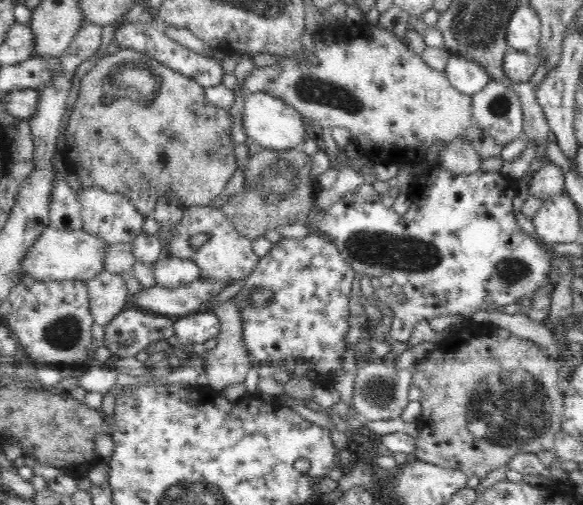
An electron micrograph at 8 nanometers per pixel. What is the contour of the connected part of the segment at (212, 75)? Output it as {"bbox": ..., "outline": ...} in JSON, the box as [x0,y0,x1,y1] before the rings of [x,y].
{"bbox":[113,19,225,87],"outline":[[[140,19],[136,23],[120,26],[120,28],[115,31],[115,35],[116,38],[113,42],[116,41],[119,48],[130,48],[140,52],[146,52],[160,63],[171,67],[174,71],[185,75],[187,78],[193,79],[202,87],[214,87],[214,85],[222,84],[222,77],[224,77],[225,72],[220,62],[212,59],[212,57],[200,55],[168,38],[160,27],[154,23],[146,23]]]}

